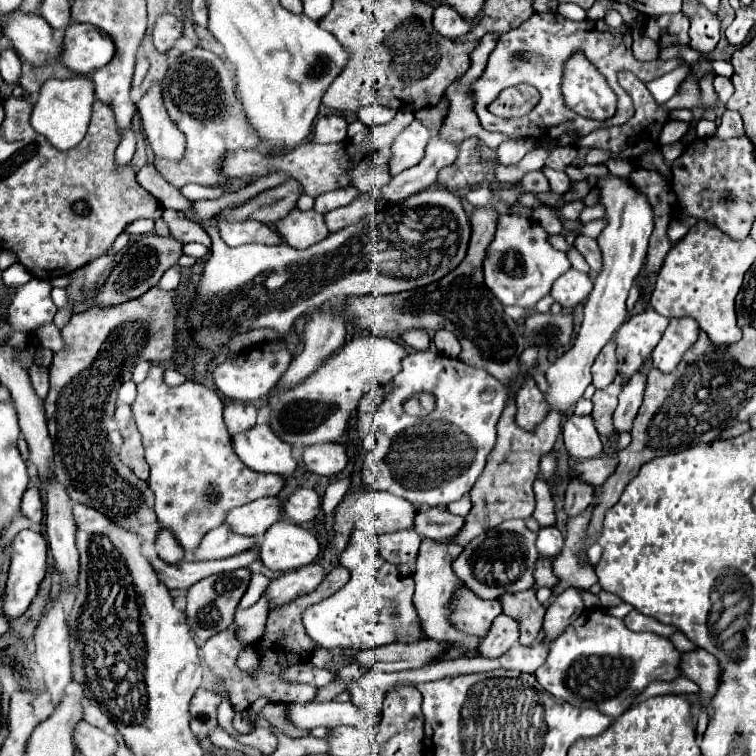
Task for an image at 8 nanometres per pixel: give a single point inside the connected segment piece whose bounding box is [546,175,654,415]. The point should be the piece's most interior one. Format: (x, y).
(624, 242)

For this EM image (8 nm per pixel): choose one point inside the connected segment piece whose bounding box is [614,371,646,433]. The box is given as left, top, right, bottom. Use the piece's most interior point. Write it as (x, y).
(631, 397)

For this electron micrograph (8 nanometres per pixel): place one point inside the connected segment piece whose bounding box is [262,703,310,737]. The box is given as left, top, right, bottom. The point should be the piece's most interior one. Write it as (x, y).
(275, 712)

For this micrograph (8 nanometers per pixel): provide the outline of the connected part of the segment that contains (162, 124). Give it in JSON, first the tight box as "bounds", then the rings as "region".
{"bounds":[138,85,186,161],"region":[[[152,85],[148,89],[148,93],[138,101],[138,111],[154,155],[170,161],[180,161],[184,157],[186,139],[166,113],[160,85]]]}

